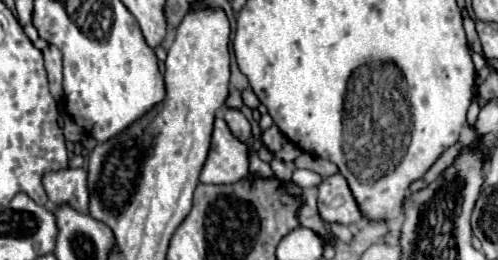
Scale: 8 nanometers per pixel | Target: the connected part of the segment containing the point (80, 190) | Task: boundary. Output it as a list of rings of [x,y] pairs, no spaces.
[[[63,168],[43,174],[43,188],[55,206],[69,204],[79,212],[87,212],[87,172],[83,168]]]

